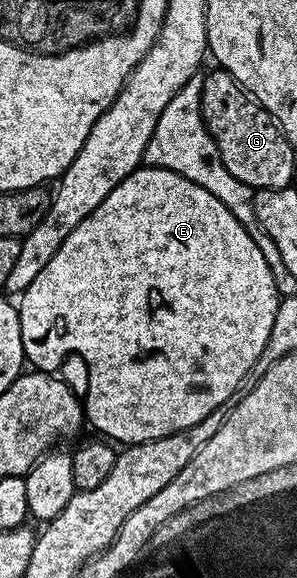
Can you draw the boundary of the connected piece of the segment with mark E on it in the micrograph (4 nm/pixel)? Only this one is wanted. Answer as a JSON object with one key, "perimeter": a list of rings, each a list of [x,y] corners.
{"perimeter":[[[141,165],[137,167],[134,173],[127,175],[121,183],[113,186],[112,192],[106,197],[106,201],[102,201],[102,205],[98,205],[98,209],[94,209],[94,213],[86,216],[74,229],[74,233],[70,233],[70,237],[66,237],[66,241],[62,241],[58,253],[54,253],[54,257],[50,257],[46,269],[42,269],[42,273],[38,273],[38,277],[34,277],[34,281],[30,281],[28,288],[19,296],[18,310],[20,312],[20,328],[22,329],[22,349],[25,360],[29,364],[33,363],[36,366],[33,368],[40,373],[59,372],[58,369],[63,365],[64,358],[67,355],[76,354],[88,366],[88,392],[82,395],[82,406],[87,422],[89,424],[92,422],[92,427],[96,433],[120,445],[149,443],[167,435],[176,435],[179,431],[188,431],[192,426],[203,421],[204,418],[210,417],[215,410],[223,407],[230,395],[240,387],[240,382],[252,373],[252,367],[258,361],[258,357],[262,357],[262,349],[266,349],[266,341],[270,341],[270,328],[274,325],[274,313],[278,313],[281,298],[280,290],[274,285],[274,277],[270,277],[270,265],[266,265],[266,257],[262,257],[262,252],[259,251],[258,245],[254,245],[250,233],[246,233],[246,229],[242,229],[238,217],[234,217],[234,213],[230,213],[230,209],[226,209],[226,205],[222,205],[222,201],[218,201],[218,197],[214,197],[214,193],[206,193],[206,189],[202,189],[202,185],[194,185],[194,181],[186,181],[186,177],[182,177],[170,169]]]}

